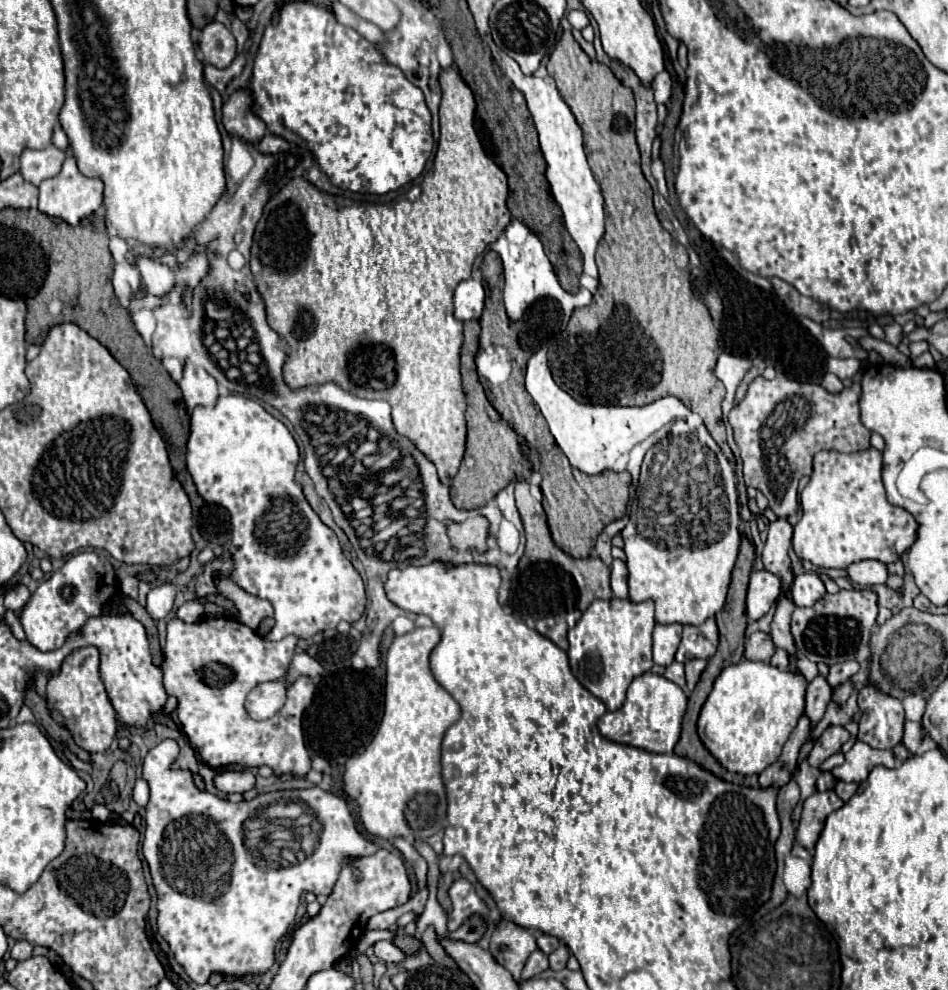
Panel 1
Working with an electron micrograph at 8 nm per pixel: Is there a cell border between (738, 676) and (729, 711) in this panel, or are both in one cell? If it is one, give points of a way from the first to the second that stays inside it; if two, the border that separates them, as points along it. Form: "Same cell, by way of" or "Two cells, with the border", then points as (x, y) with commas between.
Same cell, by way of (736, 695), (728, 710)

